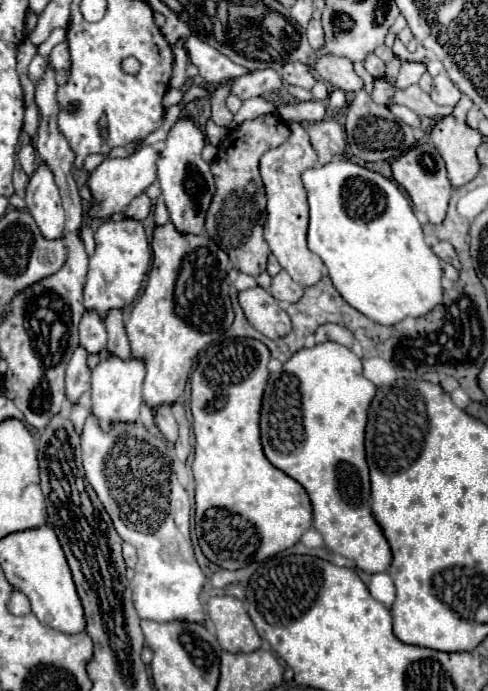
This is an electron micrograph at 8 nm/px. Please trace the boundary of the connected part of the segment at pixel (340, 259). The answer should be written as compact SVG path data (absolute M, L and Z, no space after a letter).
M338 159L324 165L318 161L312 169L302 173L302 183L306 187L310 205L308 249L320 255L320 259L328 267L334 287L354 309L380 325L396 325L406 317L426 315L440 303L440 259L424 243L420 221L416 219L410 201L394 181L352 161Z

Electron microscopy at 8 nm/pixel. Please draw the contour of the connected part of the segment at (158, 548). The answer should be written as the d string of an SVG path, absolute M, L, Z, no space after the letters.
M92 415L86 419L82 431L86 481L96 491L122 541L134 545L138 551L136 575L130 581L138 615L160 623L206 623L206 613L200 603L206 577L192 551L188 493L172 471L172 459L172 445L164 437L150 433L140 421L112 427L104 435Z

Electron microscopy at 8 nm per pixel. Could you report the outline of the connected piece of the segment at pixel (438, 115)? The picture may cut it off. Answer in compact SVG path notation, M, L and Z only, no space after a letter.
M390 85L390 101L398 103L398 105L406 105L414 113L418 113L420 117L430 117L430 119L442 119L452 113L450 107L436 105L430 99L430 95L424 93L418 85L410 85L406 91L400 91L394 85Z

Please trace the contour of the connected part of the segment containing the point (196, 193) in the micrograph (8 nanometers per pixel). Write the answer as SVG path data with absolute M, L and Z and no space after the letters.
M180 119L172 127L166 139L166 147L162 149L156 163L156 175L160 181L164 203L170 213L170 223L176 231L184 235L204 233L204 217L214 197L214 177L210 173L210 165L202 159L204 145L204 133L190 119Z

